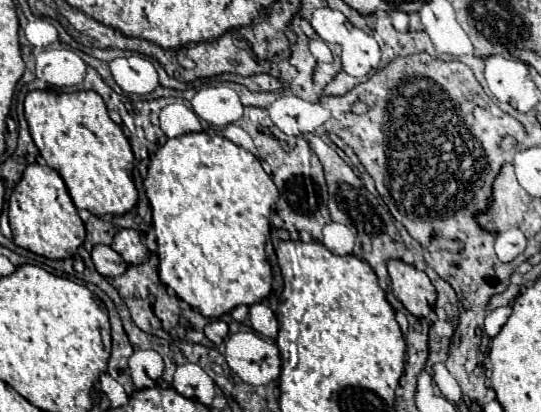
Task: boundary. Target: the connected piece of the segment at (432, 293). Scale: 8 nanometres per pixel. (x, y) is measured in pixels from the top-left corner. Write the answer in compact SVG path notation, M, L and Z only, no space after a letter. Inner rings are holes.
M399 259L387 263L393 295L403 303L403 307L415 317L429 317L437 299L437 291L429 281L427 273L407 265Z

